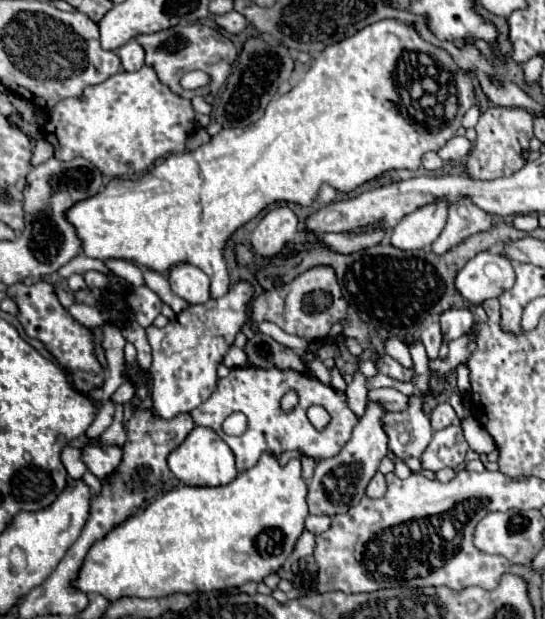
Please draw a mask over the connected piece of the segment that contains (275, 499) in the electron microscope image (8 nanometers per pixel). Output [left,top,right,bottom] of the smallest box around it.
[75,451,315,601]

